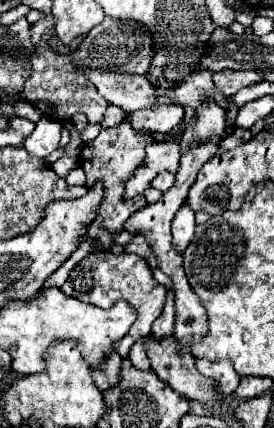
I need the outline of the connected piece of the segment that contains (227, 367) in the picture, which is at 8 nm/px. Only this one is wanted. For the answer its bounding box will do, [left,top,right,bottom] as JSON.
[195,359,239,395]

